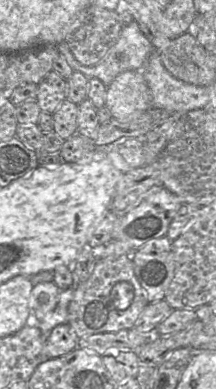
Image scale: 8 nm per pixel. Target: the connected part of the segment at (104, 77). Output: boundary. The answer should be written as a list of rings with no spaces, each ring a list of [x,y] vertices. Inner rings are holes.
[[[134,20],[122,27],[115,44],[106,56],[93,66],[80,64],[65,42],[56,47],[74,71],[84,74],[87,78],[97,78],[106,86],[122,72],[141,71],[148,57],[156,50]]]

